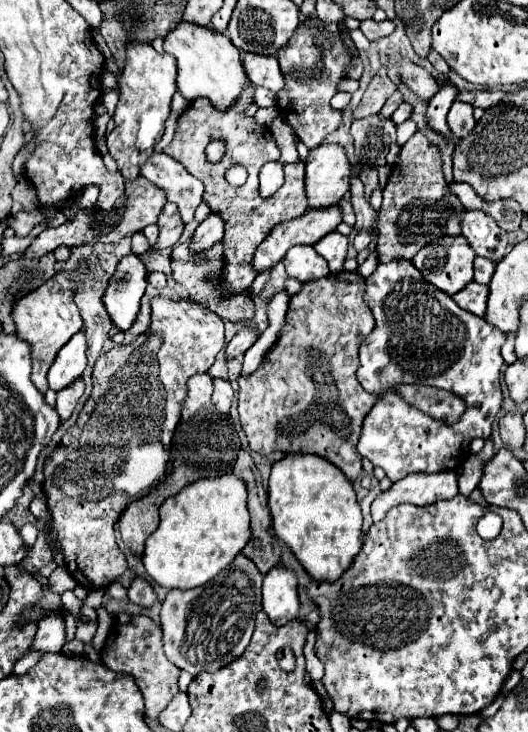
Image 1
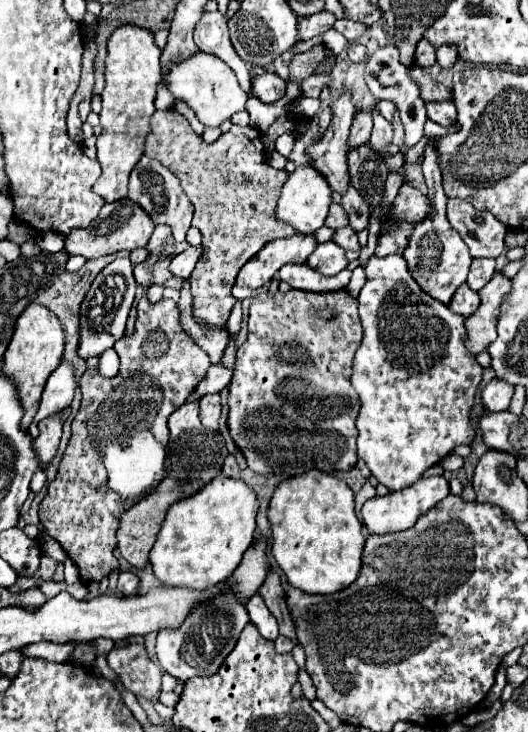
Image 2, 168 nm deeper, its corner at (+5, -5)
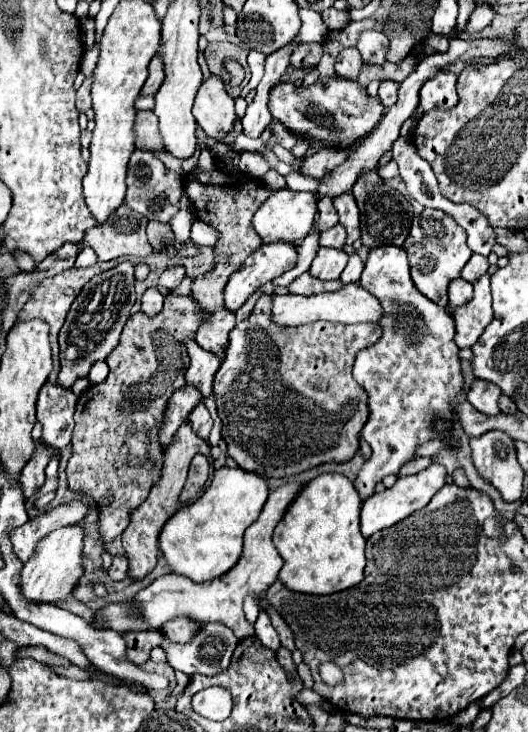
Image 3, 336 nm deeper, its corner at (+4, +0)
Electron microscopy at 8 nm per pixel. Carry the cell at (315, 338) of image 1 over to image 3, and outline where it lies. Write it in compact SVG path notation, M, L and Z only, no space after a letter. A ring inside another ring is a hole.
M261 295L249 319L235 325L223 365L215 375L217 409L223 421L223 439L229 455L245 471L261 477L291 477L323 463L345 463L359 451L359 431L367 421L367 393L351 377L355 355L371 347L381 329L377 323L311 323L279 327L271 321L273 295Z

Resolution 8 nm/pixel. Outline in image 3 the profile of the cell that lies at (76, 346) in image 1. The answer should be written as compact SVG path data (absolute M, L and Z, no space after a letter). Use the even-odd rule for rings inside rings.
M45 383L37 399L37 421L43 425L41 441L53 449L63 449L71 441L75 427L75 393L57 383Z

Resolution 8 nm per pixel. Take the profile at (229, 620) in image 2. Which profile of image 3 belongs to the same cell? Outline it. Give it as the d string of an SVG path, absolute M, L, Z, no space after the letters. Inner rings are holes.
M205 623L197 629L197 633L193 635L193 639L189 643L175 643L167 635L163 635L161 649L167 653L167 663L173 669L177 669L185 675L195 675L195 673L217 675L223 669L227 669L237 643L239 643L239 639L231 633L231 629L227 629L227 625L223 625L223 623Z

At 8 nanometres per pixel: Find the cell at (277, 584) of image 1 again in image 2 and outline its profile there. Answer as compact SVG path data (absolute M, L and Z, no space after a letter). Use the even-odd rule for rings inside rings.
M260 594L252 596L250 602L246 604L246 608L248 608L248 614L250 614L250 622L258 628L258 632L268 640L276 640L278 638L278 622L270 614L270 610L266 608L262 596Z

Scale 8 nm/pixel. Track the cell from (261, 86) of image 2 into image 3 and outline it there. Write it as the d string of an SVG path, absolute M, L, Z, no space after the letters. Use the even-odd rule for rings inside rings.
M321 77L309 87L309 97L293 83L277 83L269 93L269 111L275 121L283 123L295 135L313 141L321 139L325 145L353 145L357 139L369 135L385 113L381 101L369 97L365 87L359 87L357 81L339 81L339 77Z

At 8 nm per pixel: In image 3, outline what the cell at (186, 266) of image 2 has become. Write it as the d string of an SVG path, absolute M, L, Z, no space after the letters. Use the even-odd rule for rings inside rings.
M173 265L173 267L167 267L167 269L161 273L159 283L161 283L167 291L171 291L173 287L177 287L177 285L183 281L183 277L185 277L185 267L183 267L183 265Z

